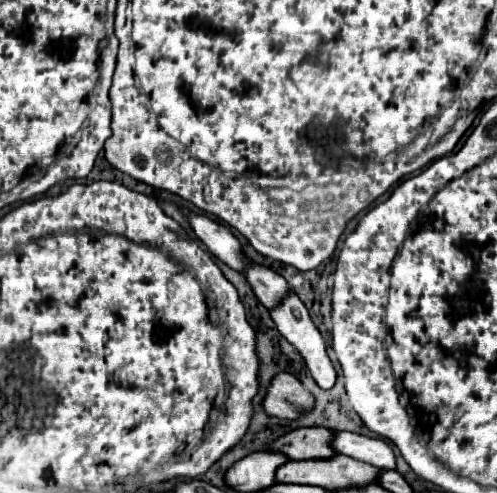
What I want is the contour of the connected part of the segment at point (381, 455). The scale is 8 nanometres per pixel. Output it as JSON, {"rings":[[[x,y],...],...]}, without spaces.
{"rings":[[[336,432],[332,446],[340,454],[372,464],[378,470],[396,470],[396,456],[392,448],[380,438],[368,438],[354,432]]]}

